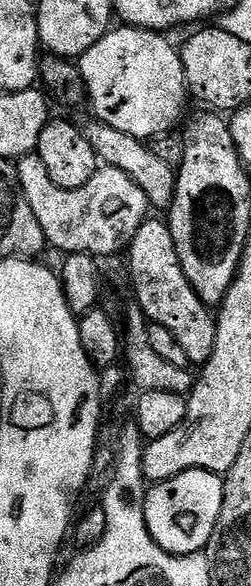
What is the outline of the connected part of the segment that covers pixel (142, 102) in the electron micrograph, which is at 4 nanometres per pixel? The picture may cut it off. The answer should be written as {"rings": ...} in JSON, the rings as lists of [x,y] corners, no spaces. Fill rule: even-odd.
{"rings":[[[118,26],[82,54],[78,67],[87,88],[89,103],[92,104],[95,117],[99,121],[143,140],[161,137],[177,127],[175,124],[184,110],[188,91],[181,53],[165,38],[165,35],[157,31]]]}

